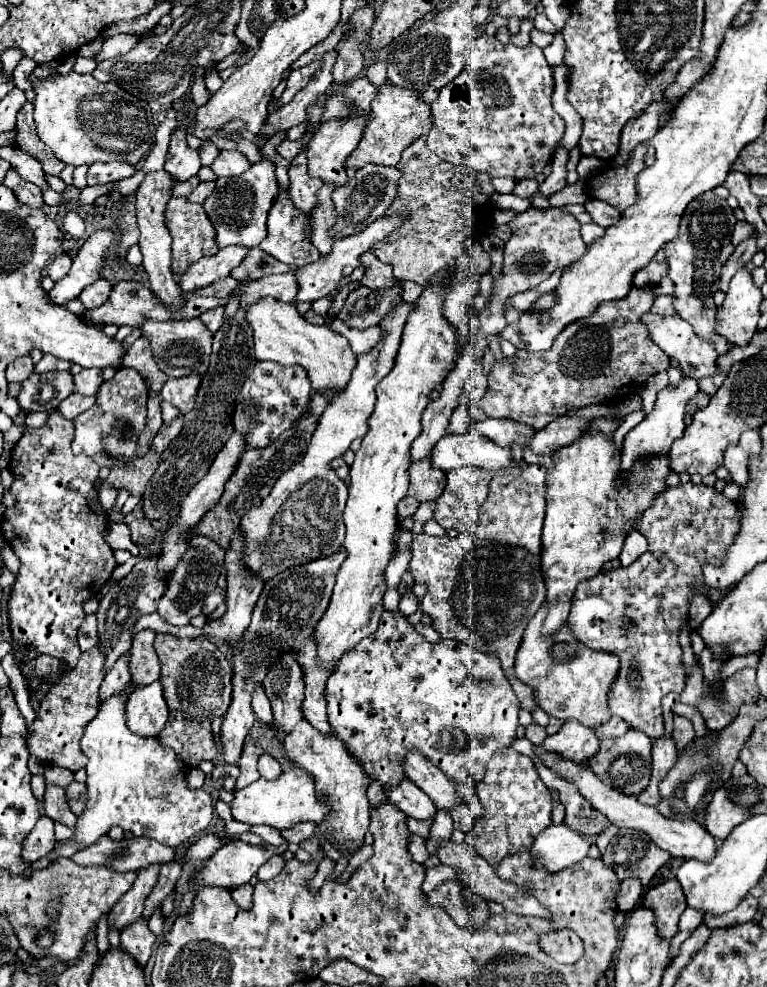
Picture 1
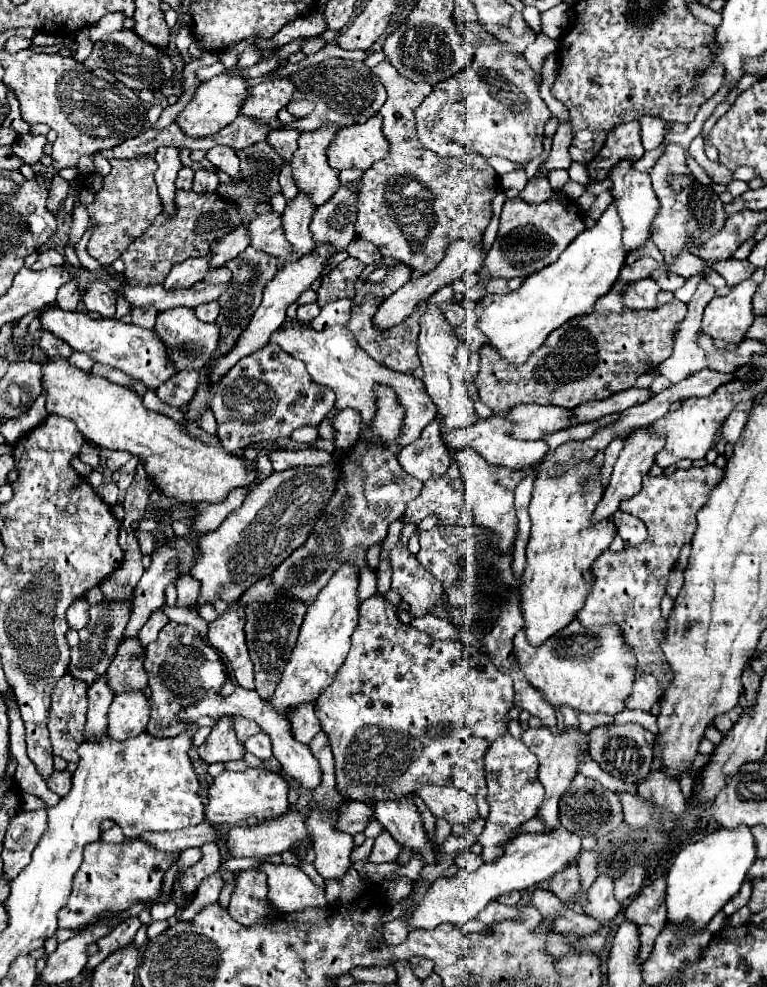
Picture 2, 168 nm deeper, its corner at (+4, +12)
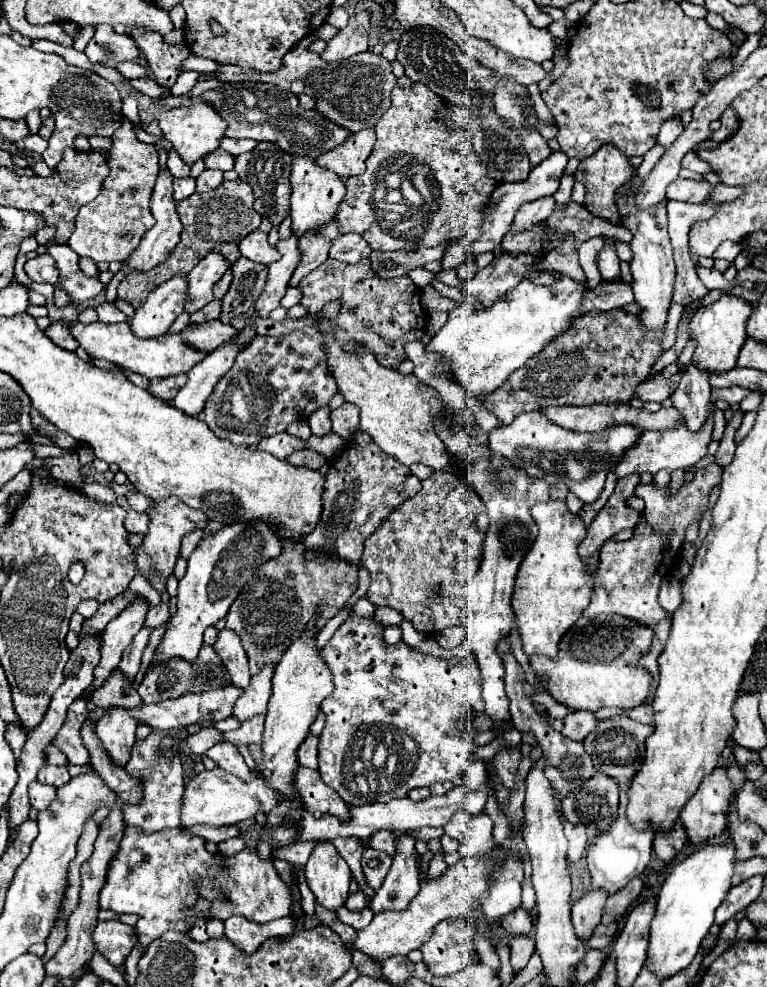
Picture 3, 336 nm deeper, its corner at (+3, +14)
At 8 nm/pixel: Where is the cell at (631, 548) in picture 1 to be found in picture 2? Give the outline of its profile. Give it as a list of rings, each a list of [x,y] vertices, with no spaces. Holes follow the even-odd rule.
[[[617,511],[613,515],[613,521],[615,521],[615,527],[617,527],[617,533],[621,535],[621,539],[625,541],[625,545],[633,547],[633,545],[639,545],[645,537],[647,537],[647,527],[641,519],[633,517],[631,513],[625,513],[625,511]]]

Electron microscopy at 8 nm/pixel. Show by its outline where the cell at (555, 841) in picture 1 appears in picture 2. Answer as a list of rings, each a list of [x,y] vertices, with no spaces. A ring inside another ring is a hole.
[[[557,827],[553,835],[545,835],[545,833],[519,835],[505,845],[503,855],[497,857],[493,863],[483,863],[477,871],[471,873],[459,869],[451,879],[443,879],[443,877],[435,879],[429,885],[423,899],[419,899],[419,903],[415,905],[407,921],[407,927],[409,931],[417,931],[417,929],[427,931],[427,929],[435,929],[441,923],[453,923],[453,925],[469,923],[489,901],[495,901],[499,895],[505,895],[513,889],[527,891],[529,887],[551,879],[555,873],[565,869],[579,855],[579,851],[581,851],[581,837],[565,831],[563,827]]]

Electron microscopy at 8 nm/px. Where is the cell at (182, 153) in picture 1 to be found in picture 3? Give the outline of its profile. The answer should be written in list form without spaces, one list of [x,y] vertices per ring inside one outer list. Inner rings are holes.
[[[168,167],[160,169],[160,175],[158,175],[158,181],[156,181],[156,187],[154,187],[154,193],[152,193],[152,201],[150,201],[150,211],[156,219],[156,225],[142,237],[138,249],[130,255],[128,261],[124,261],[128,265],[130,271],[138,269],[138,271],[148,271],[152,269],[154,265],[162,263],[170,251],[176,247],[176,243],[180,241],[180,233],[182,233],[182,223],[178,219],[178,213],[176,213],[176,203],[174,203],[174,197],[172,197],[172,183],[174,183],[174,177],[170,173]]]

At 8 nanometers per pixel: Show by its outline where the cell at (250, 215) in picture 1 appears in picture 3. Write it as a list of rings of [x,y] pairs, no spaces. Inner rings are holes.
[[[214,251],[208,253],[190,273],[188,273],[188,301],[186,311],[194,313],[212,301],[212,285],[230,269],[228,259]]]

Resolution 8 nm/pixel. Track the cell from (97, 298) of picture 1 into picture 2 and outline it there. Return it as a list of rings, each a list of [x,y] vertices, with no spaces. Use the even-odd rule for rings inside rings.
[[[93,281],[89,285],[83,295],[83,303],[89,311],[97,311],[105,319],[115,317],[115,291],[103,281]]]

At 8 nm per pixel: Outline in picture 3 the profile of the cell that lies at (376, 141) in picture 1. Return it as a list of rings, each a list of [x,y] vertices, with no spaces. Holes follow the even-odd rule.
[[[374,127],[352,133],[342,145],[318,157],[318,165],[334,171],[340,177],[362,175],[366,169],[364,163],[370,157],[372,149],[374,149]]]

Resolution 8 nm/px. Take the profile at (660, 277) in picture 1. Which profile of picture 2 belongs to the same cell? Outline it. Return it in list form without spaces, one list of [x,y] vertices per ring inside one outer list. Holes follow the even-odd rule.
[[[661,269],[653,271],[651,277],[659,283],[659,287],[661,287],[663,291],[675,291],[675,289],[679,289],[679,287],[685,285],[685,279],[683,279],[683,277],[679,277],[679,275],[671,275],[671,273],[665,273],[665,271],[661,271]]]

